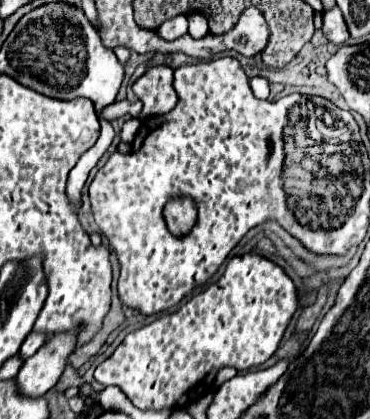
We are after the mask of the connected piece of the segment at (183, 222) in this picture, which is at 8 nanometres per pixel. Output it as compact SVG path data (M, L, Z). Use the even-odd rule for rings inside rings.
M180 196L180 198L172 198L166 206L164 206L164 218L166 218L166 226L172 234L178 234L178 238L186 236L194 222L196 222L196 206L192 198Z

